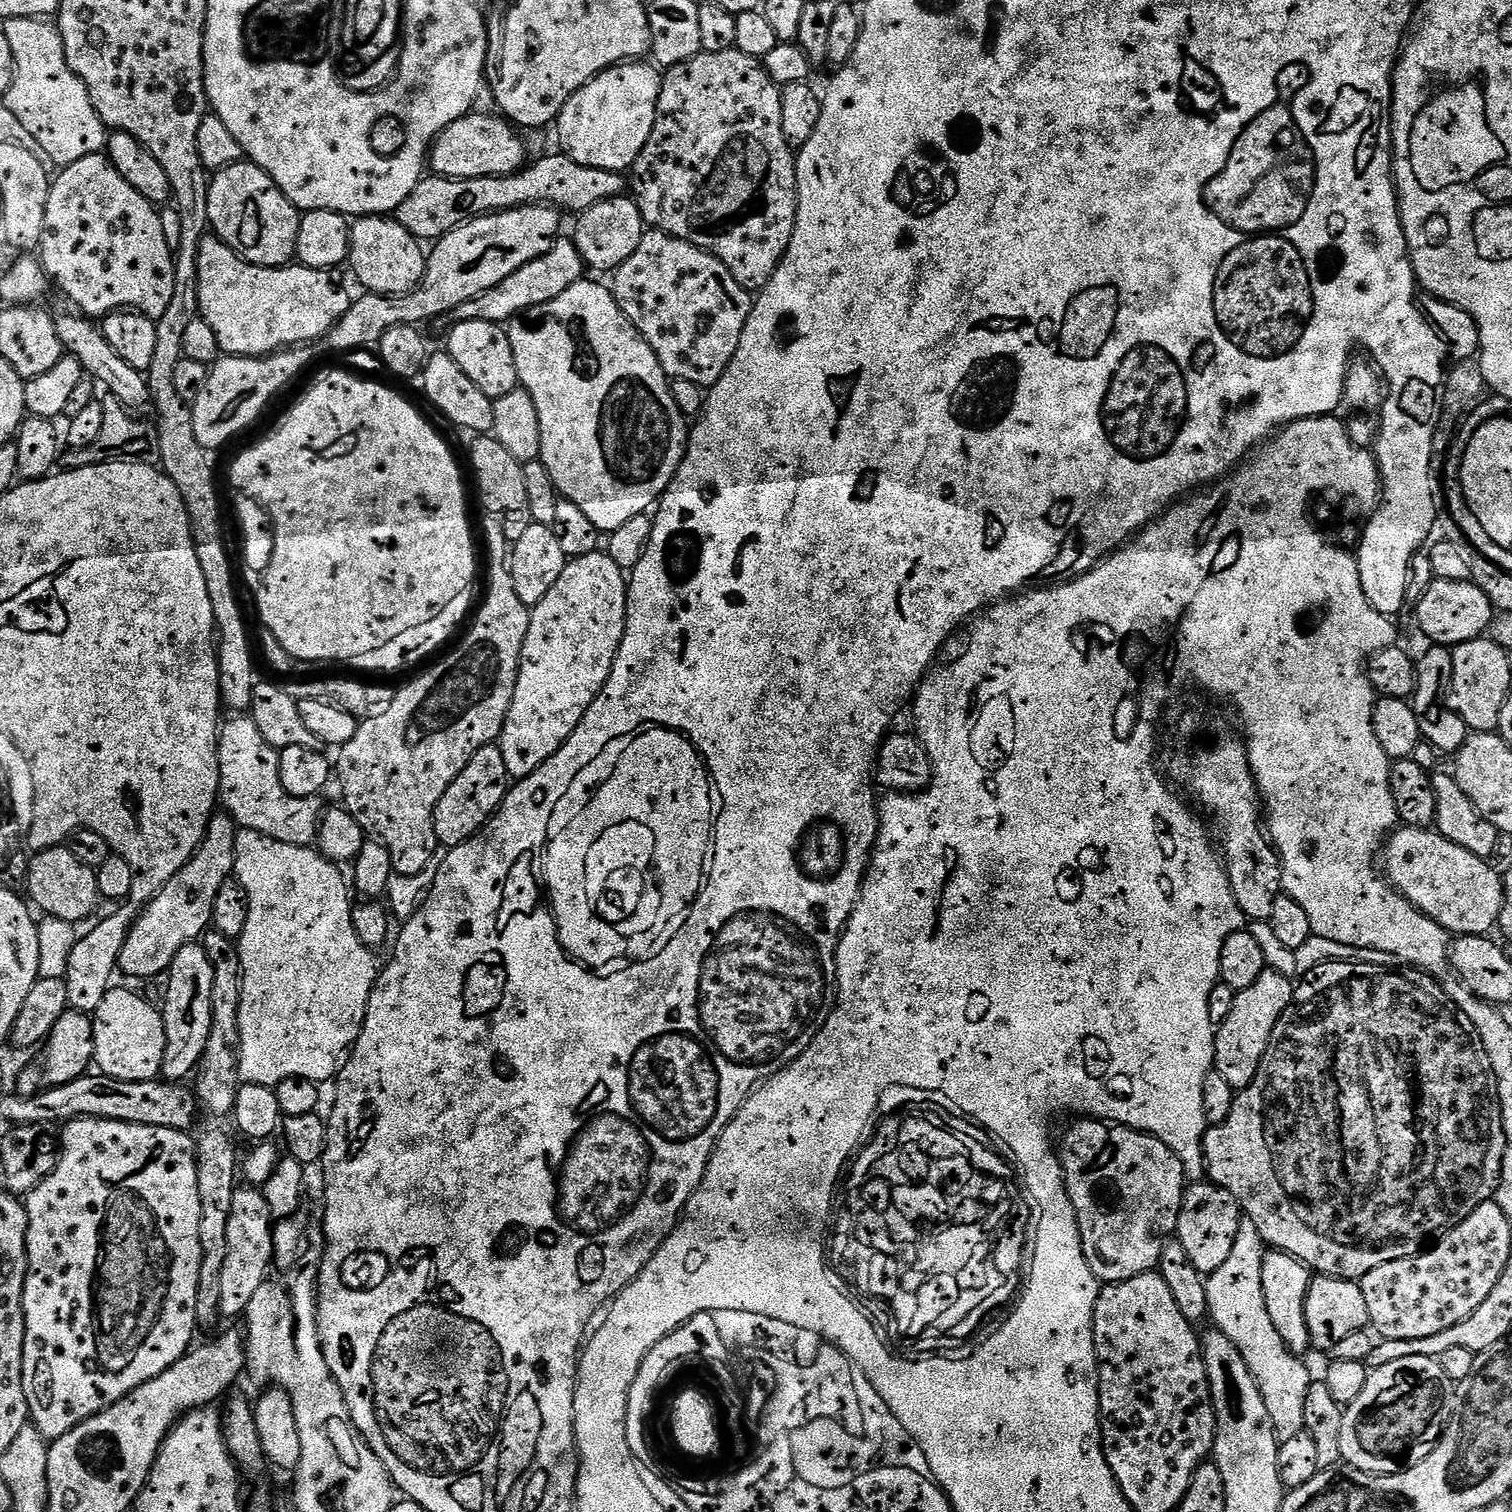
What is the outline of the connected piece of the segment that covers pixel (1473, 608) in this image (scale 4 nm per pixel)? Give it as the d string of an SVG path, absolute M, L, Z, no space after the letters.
M1433 579L1426 594L1415 601L1419 631L1430 637L1433 645L1455 646L1471 640L1479 640L1492 624L1494 609L1479 586L1467 580L1450 582Z

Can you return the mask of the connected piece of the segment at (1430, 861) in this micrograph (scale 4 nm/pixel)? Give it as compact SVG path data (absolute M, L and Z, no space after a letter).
M1397 827L1387 837L1382 852L1382 868L1388 883L1456 938L1488 936L1491 928L1493 931L1497 927L1504 905L1504 882L1501 873L1492 866L1470 854L1470 850L1454 846L1439 832L1426 828Z

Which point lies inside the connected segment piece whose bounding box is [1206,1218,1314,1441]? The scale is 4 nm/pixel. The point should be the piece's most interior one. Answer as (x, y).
(1236, 1305)

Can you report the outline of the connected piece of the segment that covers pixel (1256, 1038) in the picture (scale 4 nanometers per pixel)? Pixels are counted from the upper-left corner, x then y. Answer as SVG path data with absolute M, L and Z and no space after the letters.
M1265 967L1262 974L1246 990L1236 993L1234 1010L1230 1010L1230 1018L1216 1028L1216 1063L1214 1071L1222 1074L1226 1082L1234 1090L1248 1088L1250 1082L1258 1074L1258 1066L1266 1054L1266 1046L1274 1034L1274 1026L1282 1018L1282 1014L1290 1006L1294 984L1291 979Z

